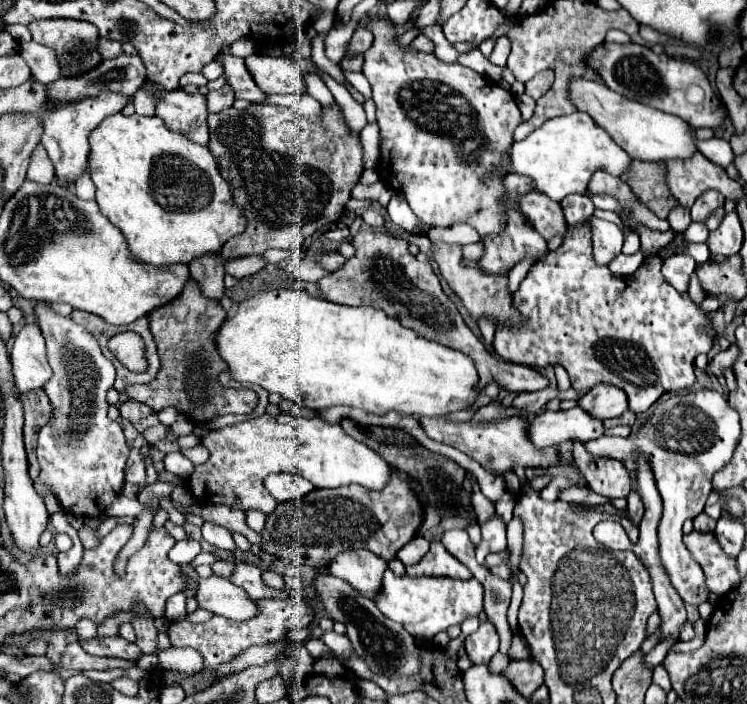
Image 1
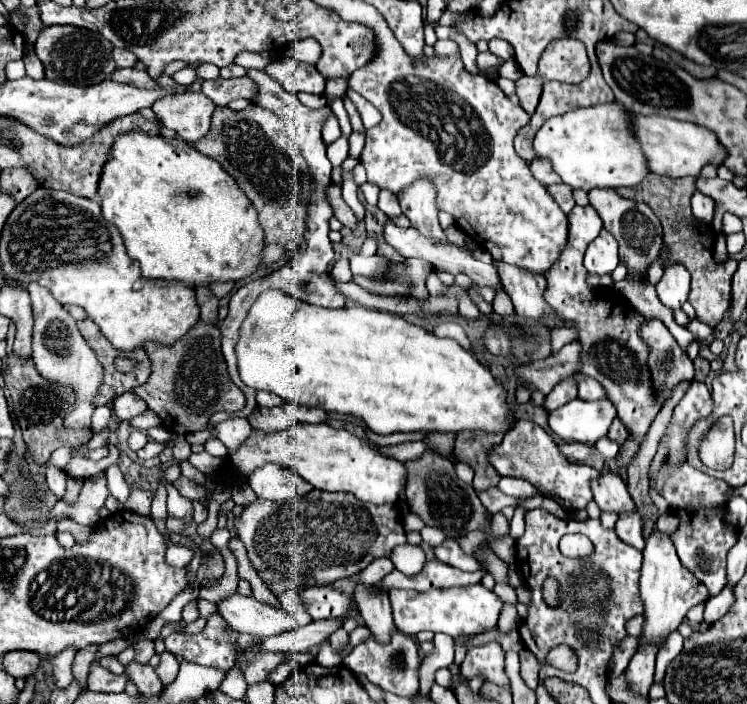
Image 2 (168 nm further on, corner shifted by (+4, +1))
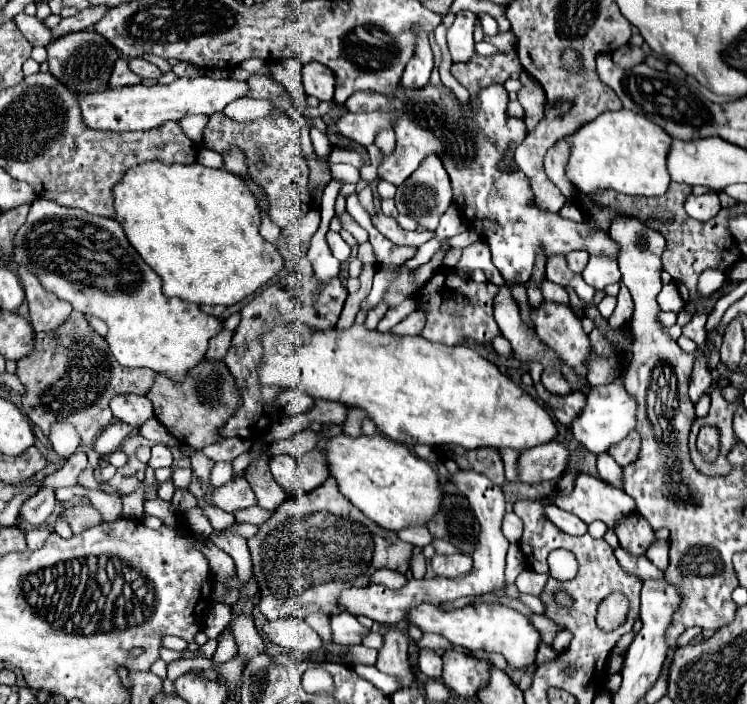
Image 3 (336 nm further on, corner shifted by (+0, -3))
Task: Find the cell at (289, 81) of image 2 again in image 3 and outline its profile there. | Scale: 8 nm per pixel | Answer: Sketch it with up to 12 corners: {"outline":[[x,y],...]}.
{"outline":[[317,62],[301,66],[309,96],[333,100],[335,76]]}

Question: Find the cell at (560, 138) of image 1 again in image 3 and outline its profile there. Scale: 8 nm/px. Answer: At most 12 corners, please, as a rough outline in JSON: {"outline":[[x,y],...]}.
{"outline":[[631,110],[567,136],[583,194],[661,196],[671,136]]}

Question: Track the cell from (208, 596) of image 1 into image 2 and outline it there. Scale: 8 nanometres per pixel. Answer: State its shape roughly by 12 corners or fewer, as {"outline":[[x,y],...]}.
{"outline":[[253,596],[217,606],[235,632],[257,640],[295,630],[291,614]]}

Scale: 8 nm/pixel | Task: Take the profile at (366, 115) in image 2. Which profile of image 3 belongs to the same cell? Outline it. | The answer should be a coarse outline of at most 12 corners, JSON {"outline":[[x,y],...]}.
{"outline":[[389,128],[379,130],[375,146],[381,152],[395,148],[395,134]]}

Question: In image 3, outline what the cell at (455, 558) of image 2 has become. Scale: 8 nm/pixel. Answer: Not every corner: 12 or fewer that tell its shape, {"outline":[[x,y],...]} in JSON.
{"outline":[[435,554],[431,560],[437,576],[455,578],[473,568],[467,554]]}

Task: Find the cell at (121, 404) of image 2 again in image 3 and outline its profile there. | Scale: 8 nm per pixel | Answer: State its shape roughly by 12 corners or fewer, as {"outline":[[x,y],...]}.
{"outline":[[115,396],[113,416],[139,428],[153,418],[147,396]]}

